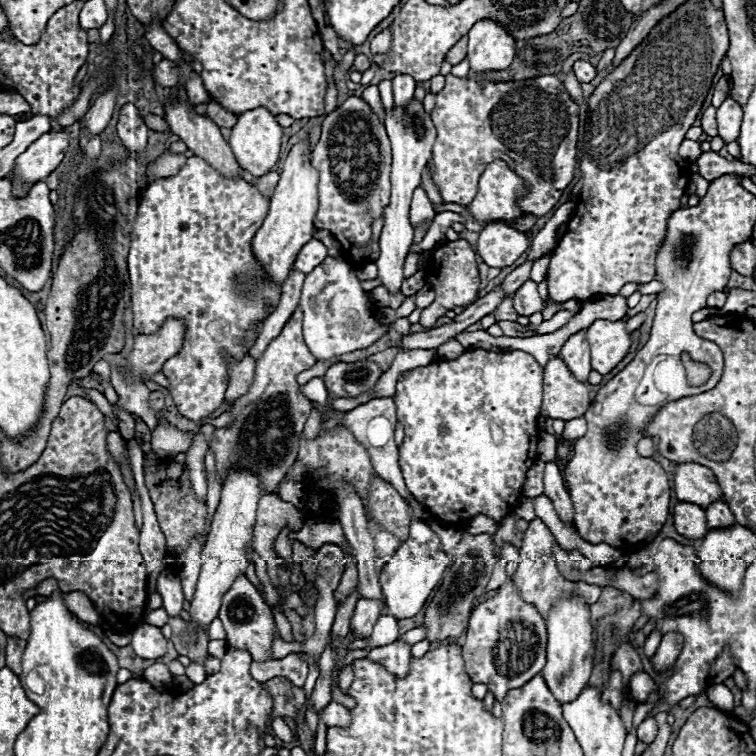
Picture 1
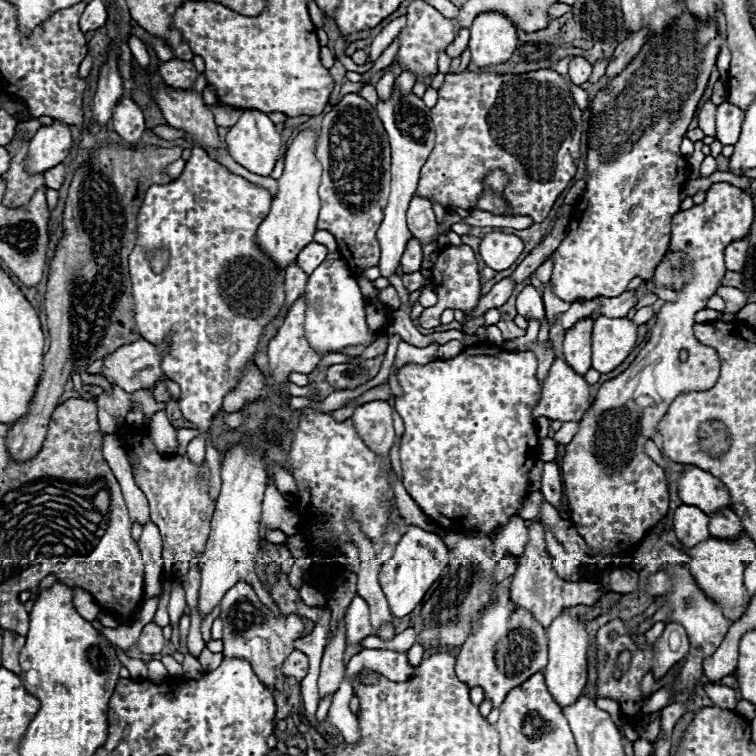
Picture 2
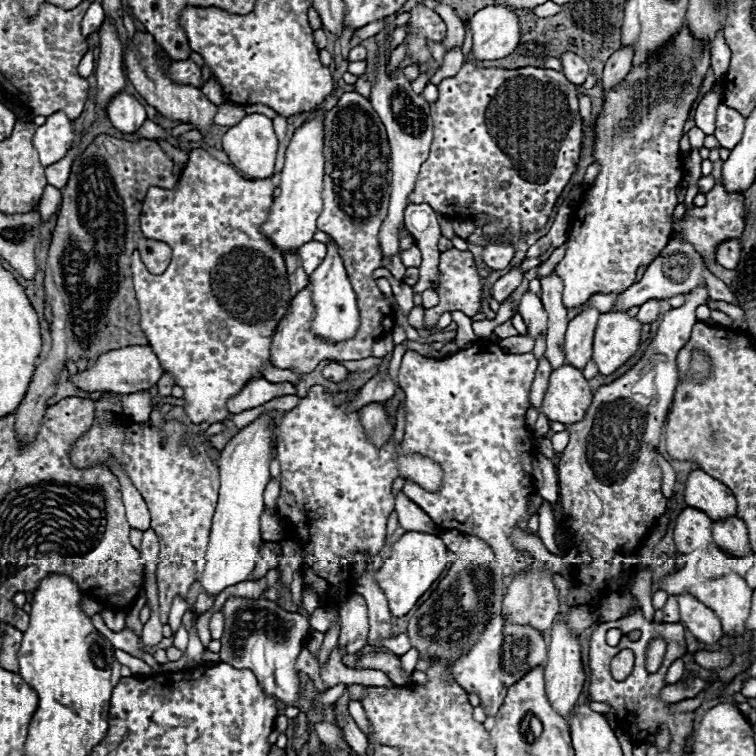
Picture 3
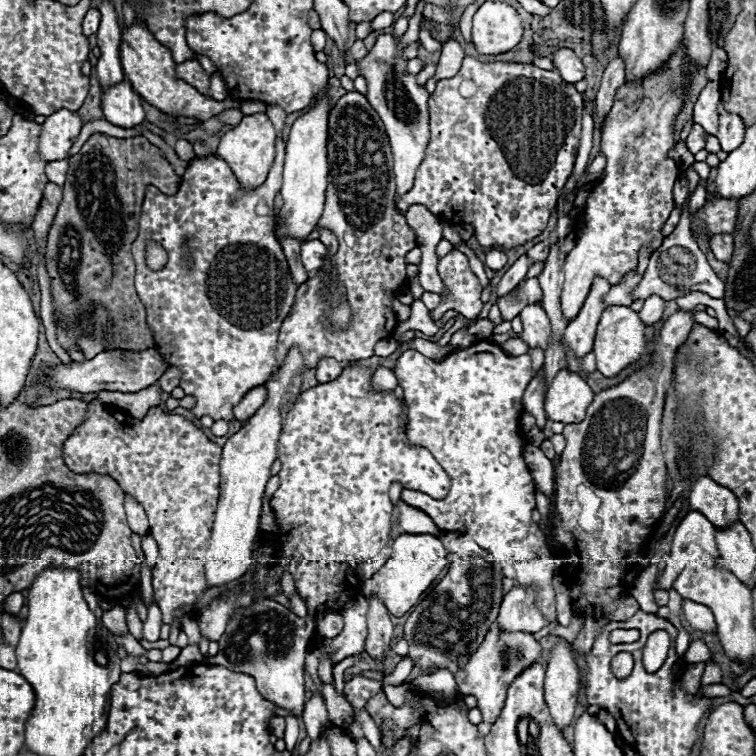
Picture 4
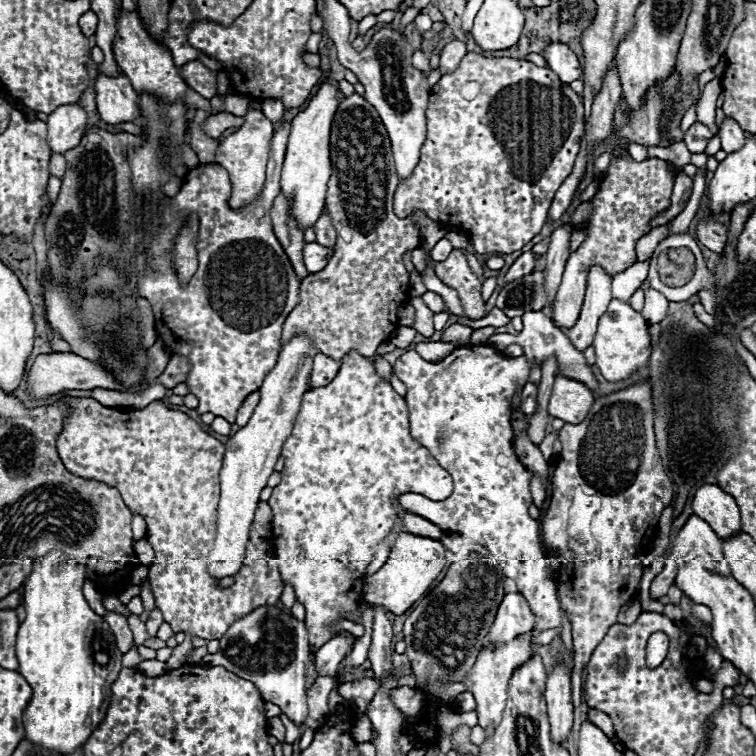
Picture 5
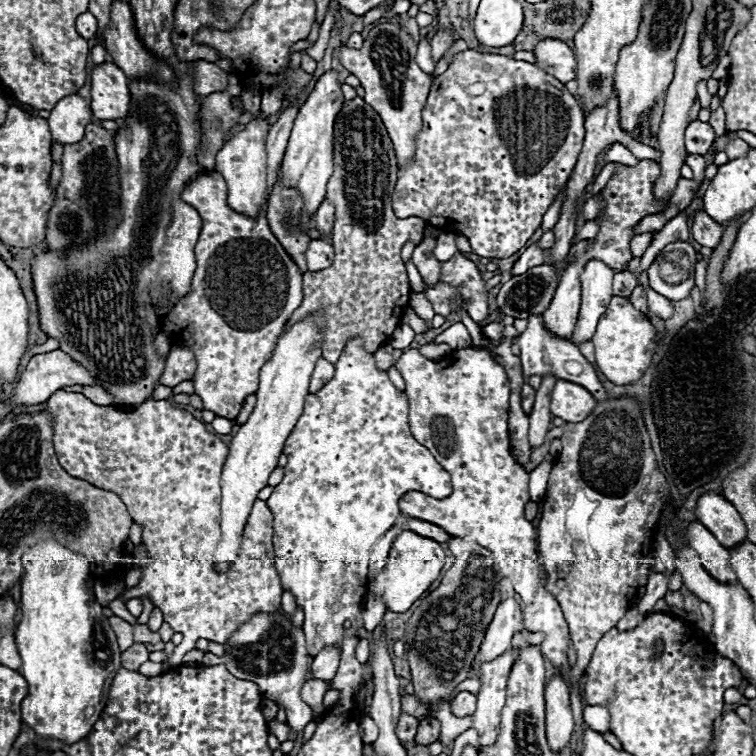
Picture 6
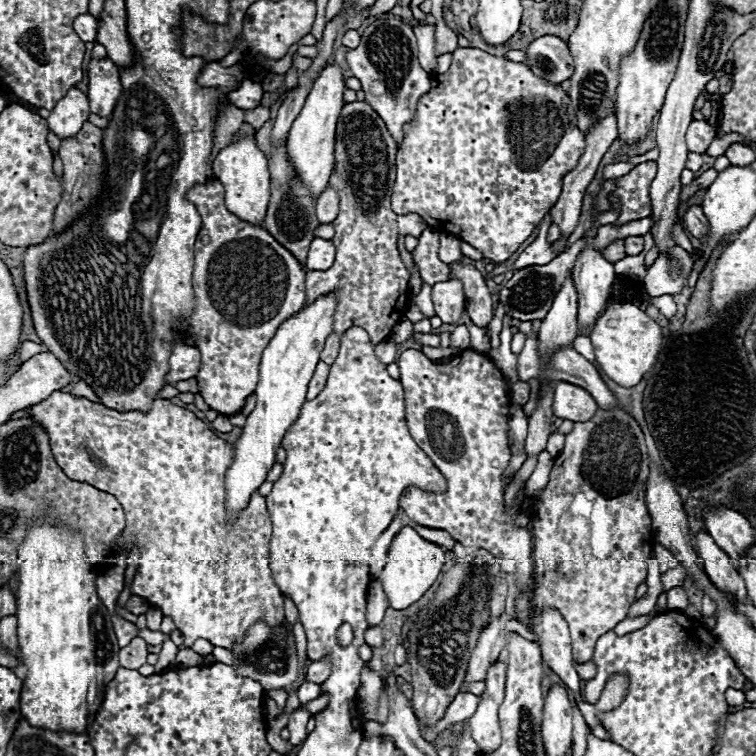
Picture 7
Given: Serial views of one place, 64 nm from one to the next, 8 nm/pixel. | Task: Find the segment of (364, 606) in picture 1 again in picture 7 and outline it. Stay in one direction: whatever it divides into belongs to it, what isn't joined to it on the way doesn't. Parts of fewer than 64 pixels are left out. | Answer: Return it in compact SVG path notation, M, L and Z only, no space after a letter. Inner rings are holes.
M316 660L308 666L306 682L322 684L322 680L326 680L326 676L330 676L330 662L328 660Z

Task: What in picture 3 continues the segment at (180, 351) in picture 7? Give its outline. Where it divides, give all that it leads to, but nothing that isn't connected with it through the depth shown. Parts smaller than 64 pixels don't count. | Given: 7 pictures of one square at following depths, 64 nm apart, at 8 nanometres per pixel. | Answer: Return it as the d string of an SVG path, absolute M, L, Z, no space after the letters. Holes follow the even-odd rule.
M164 374L164 376L158 380L158 384L156 384L156 392L158 392L158 396L170 396L170 392L172 392L172 386L176 386L176 380L174 380L174 376L170 376L170 374Z

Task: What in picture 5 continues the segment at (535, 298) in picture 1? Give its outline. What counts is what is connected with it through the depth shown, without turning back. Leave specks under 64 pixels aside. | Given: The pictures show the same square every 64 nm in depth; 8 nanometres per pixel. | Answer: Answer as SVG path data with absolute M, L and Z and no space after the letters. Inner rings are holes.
M526 312L526 316L522 316L522 320L524 320L524 330L520 334L516 334L516 336L508 333L494 334L488 339L487 343L499 350L502 350L503 347L509 344L520 344L522 350L524 350L524 358L528 360L530 366L532 364L540 364L542 366L544 360L548 360L550 356L554 356L556 362L558 362L558 370L560 370L562 376L578 380L578 382L586 384L594 394L598 394L598 382L596 382L590 366L586 364L584 354L572 346L572 342L566 338L566 334L560 328L554 328L552 320L544 312Z

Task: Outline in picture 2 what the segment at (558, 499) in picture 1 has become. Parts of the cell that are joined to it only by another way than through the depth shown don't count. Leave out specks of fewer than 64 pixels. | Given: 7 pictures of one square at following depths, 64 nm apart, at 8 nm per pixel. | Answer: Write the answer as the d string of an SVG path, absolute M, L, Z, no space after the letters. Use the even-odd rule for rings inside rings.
M542 462L542 480L540 480L540 492L546 498L546 502L554 504L558 510L568 510L566 500L562 496L562 478L556 464Z

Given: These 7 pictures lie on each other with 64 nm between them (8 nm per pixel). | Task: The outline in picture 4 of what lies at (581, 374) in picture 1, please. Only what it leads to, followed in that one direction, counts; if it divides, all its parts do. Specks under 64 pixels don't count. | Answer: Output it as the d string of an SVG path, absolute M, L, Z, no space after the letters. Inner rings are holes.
M596 276L592 282L592 288L586 296L586 302L578 314L576 320L572 320L568 324L568 328L564 330L564 340L570 346L570 350L578 356L584 358L590 350L592 350L592 342L594 342L594 332L600 320L600 314L604 312L604 296L610 292L610 284L608 280Z

